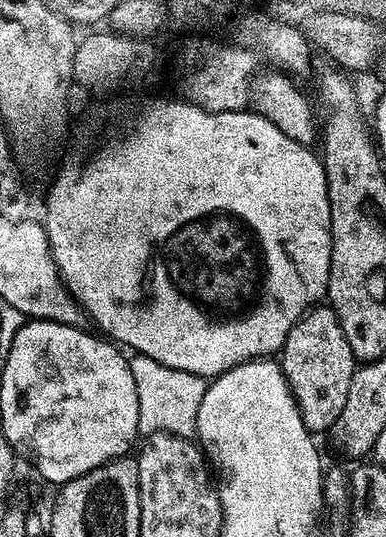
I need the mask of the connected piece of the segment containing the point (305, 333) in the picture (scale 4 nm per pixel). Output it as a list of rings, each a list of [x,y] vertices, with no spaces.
[[[330,306],[322,307],[313,307],[296,323],[286,336],[282,351],[284,375],[296,398],[304,427],[316,436],[323,430],[324,433],[331,431],[338,416],[342,416],[346,396],[350,393],[350,380],[354,380],[358,365],[338,316]]]

